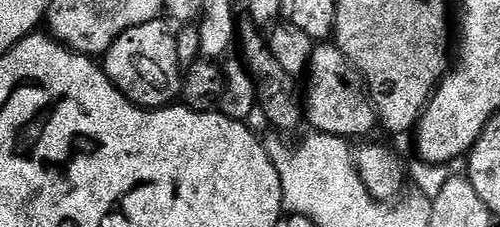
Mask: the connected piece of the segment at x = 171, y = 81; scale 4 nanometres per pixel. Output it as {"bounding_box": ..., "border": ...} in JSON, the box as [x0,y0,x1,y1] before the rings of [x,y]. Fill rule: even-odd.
{"bounding_box":[101,19,185,108],"border":[[[166,19],[150,20],[133,30],[125,30],[109,46],[101,67],[115,89],[140,108],[165,108],[174,105],[183,91],[185,68],[178,62],[176,33]],[[171,27],[171,28],[170,28]]]}

